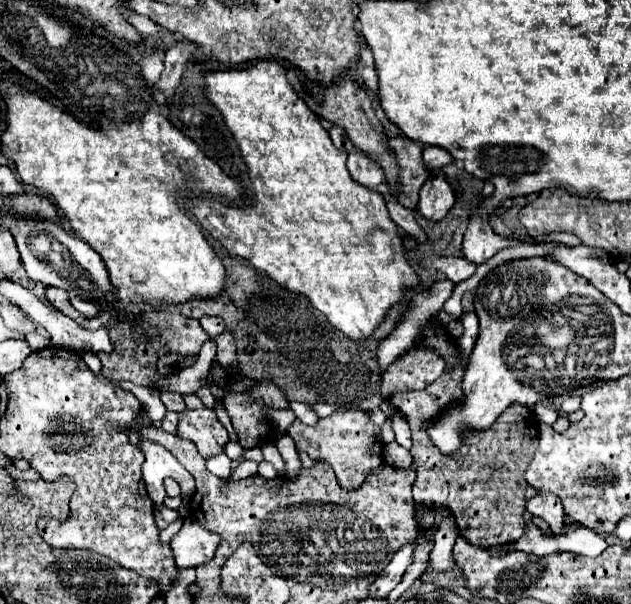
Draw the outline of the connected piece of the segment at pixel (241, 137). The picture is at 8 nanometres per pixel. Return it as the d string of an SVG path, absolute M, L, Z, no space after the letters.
M260 60L244 70L210 72L206 76L206 96L222 112L226 126L242 150L254 184L256 204L250 204L250 208L234 208L222 202L210 202L206 206L206 198L194 198L186 204L188 210L198 218L202 228L206 228L208 216L222 216L222 228L208 232L230 254L248 260L256 270L266 272L288 290L304 294L350 340L366 342L382 324L388 310L402 300L404 292L422 284L416 268L406 258L404 238L398 236L398 226L390 218L386 198L352 180L346 168L348 154L334 148L316 114L308 110L306 102L290 86L286 68L276 60Z

